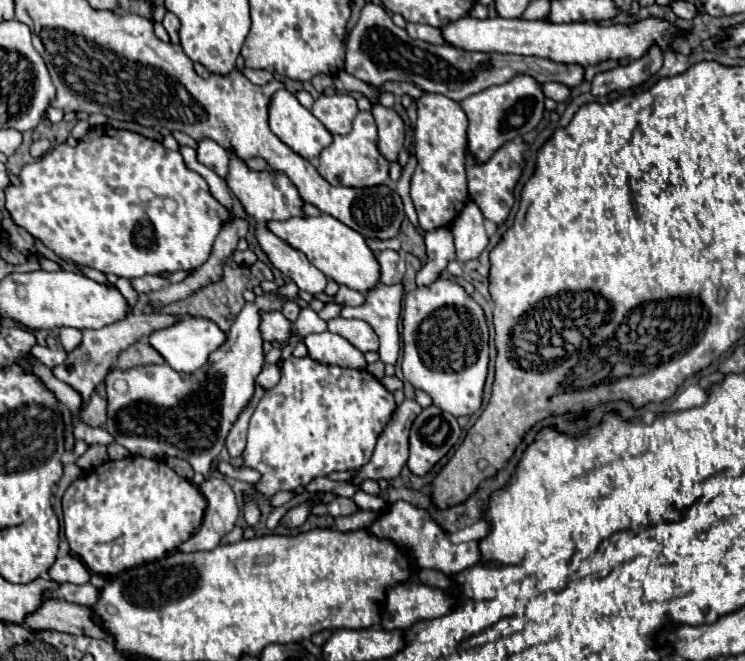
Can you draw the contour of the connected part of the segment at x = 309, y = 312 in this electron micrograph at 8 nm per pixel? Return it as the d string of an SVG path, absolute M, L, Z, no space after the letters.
M302 308L297 320L294 322L295 336L289 338L289 342L282 350L281 360L286 360L292 355L293 348L305 336L312 333L321 333L327 330L327 322L322 320L318 314L310 308Z

